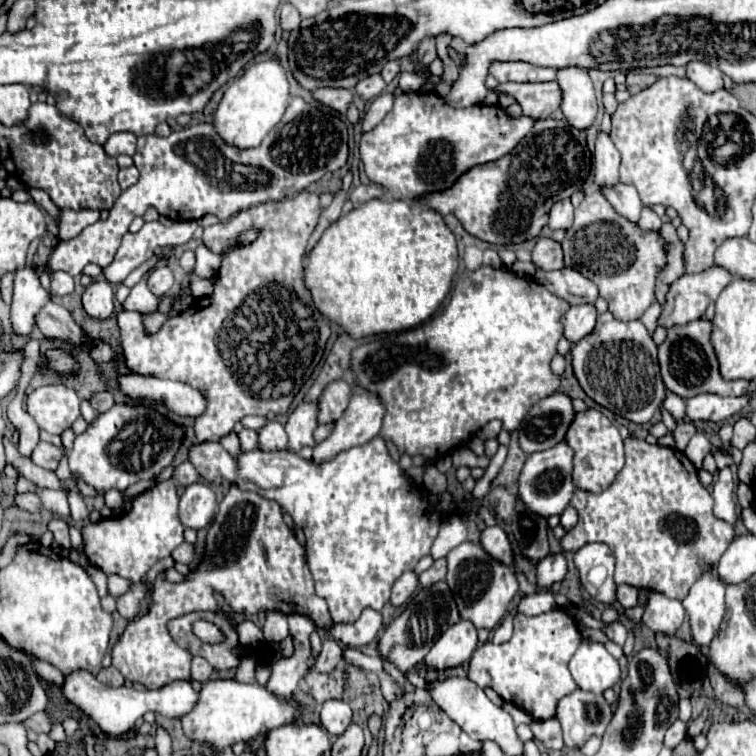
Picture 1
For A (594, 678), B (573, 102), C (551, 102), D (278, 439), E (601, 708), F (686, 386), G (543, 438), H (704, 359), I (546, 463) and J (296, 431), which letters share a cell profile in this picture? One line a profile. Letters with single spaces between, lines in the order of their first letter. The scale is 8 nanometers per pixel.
A
B
C
D
E
F H
G
I
J

